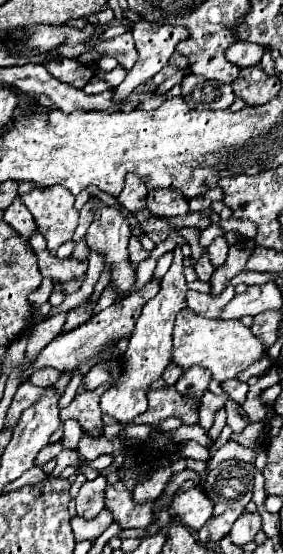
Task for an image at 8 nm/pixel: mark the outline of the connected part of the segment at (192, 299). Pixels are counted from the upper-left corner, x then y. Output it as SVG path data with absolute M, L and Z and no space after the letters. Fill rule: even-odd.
M230 285L220 297L212 297L208 293L198 293L198 291L188 291L186 293L186 303L190 309L194 309L194 313L206 317L206 319L216 319L220 315L220 311L224 309L224 305L236 295L234 285Z

